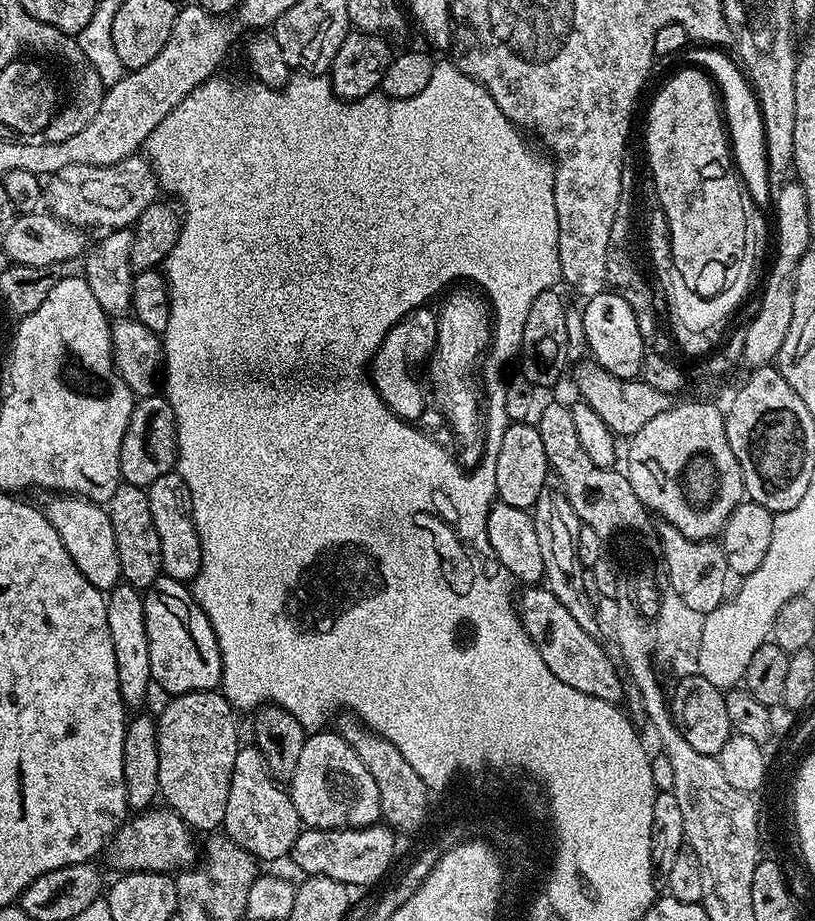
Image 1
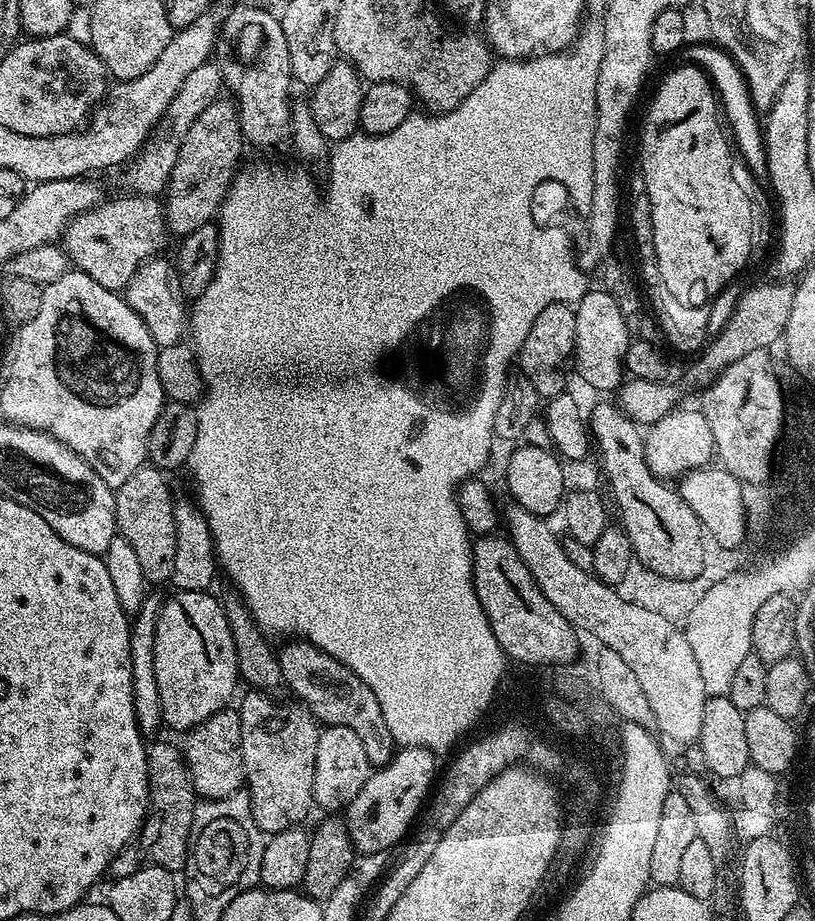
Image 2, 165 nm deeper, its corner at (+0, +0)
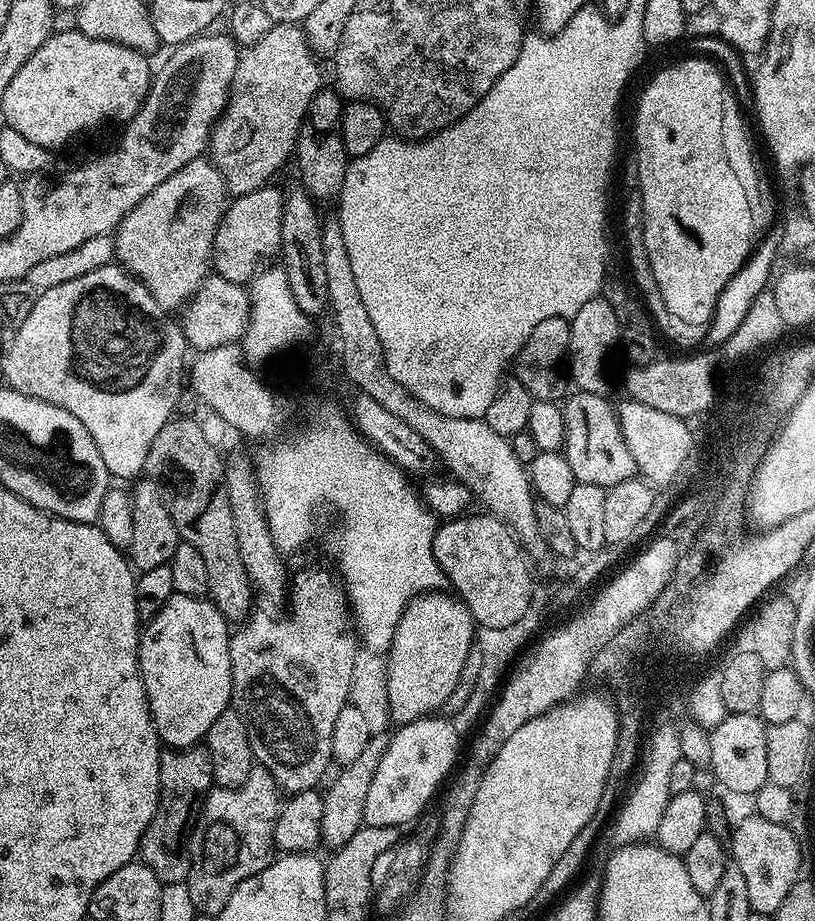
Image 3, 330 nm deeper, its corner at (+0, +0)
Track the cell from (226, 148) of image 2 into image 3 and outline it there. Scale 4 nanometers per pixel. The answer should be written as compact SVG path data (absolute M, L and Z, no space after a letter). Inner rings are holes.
M277 24L254 46L243 49L240 61L234 70L232 87L228 93L228 106L216 125L212 128L212 137L208 139L207 155L216 169L224 175L224 183L228 185L233 197L250 194L254 190L265 187L268 180L284 163L293 159L296 151L296 139L300 127L304 125L304 116L308 112L310 102L322 90L320 84L320 64L315 52L308 44L308 39L300 24Z

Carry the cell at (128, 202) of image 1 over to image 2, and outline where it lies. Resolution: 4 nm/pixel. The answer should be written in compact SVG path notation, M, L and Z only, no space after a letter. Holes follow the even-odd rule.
M209 62L198 66L198 70L190 70L190 74L186 74L186 82L182 82L178 94L174 94L174 102L170 102L170 106L164 111L164 117L157 124L156 131L148 137L148 141L127 165L128 184L132 187L129 189L133 193L159 197L167 189L168 179L172 177L174 170L174 162L178 162L180 147L186 138L186 130L194 126L194 118L198 118L198 114L202 114L206 106L221 99L224 91L224 76L220 72L219 63Z

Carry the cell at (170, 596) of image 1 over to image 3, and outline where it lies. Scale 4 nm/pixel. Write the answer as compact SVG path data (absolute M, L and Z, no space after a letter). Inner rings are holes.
M172 596L170 602L166 602L166 606L162 606L162 610L158 610L158 614L153 620L147 621L143 625L140 634L140 677L144 683L146 690L146 698L150 706L150 714L152 721L156 727L156 733L160 736L161 741L169 748L191 748L199 745L205 739L210 730L210 726L214 722L214 718L218 718L218 714L229 711L232 699L232 671L230 670L230 650L228 642L230 639L230 624L225 620L224 616L212 601L207 598L190 598L189 596Z

